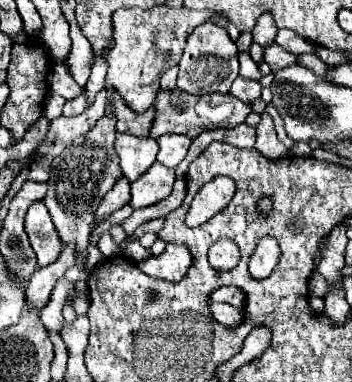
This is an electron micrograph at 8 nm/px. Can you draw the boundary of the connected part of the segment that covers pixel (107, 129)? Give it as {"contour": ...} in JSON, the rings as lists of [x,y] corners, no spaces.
{"contour":[[[103,117],[97,125],[77,137],[73,145],[69,145],[51,167],[51,177],[47,181],[49,191],[45,197],[45,205],[53,217],[53,223],[59,231],[63,243],[77,243],[77,267],[83,267],[85,247],[89,243],[89,235],[93,229],[93,213],[101,199],[111,191],[115,181],[123,177],[119,167],[119,157],[115,153],[115,117]]]}

